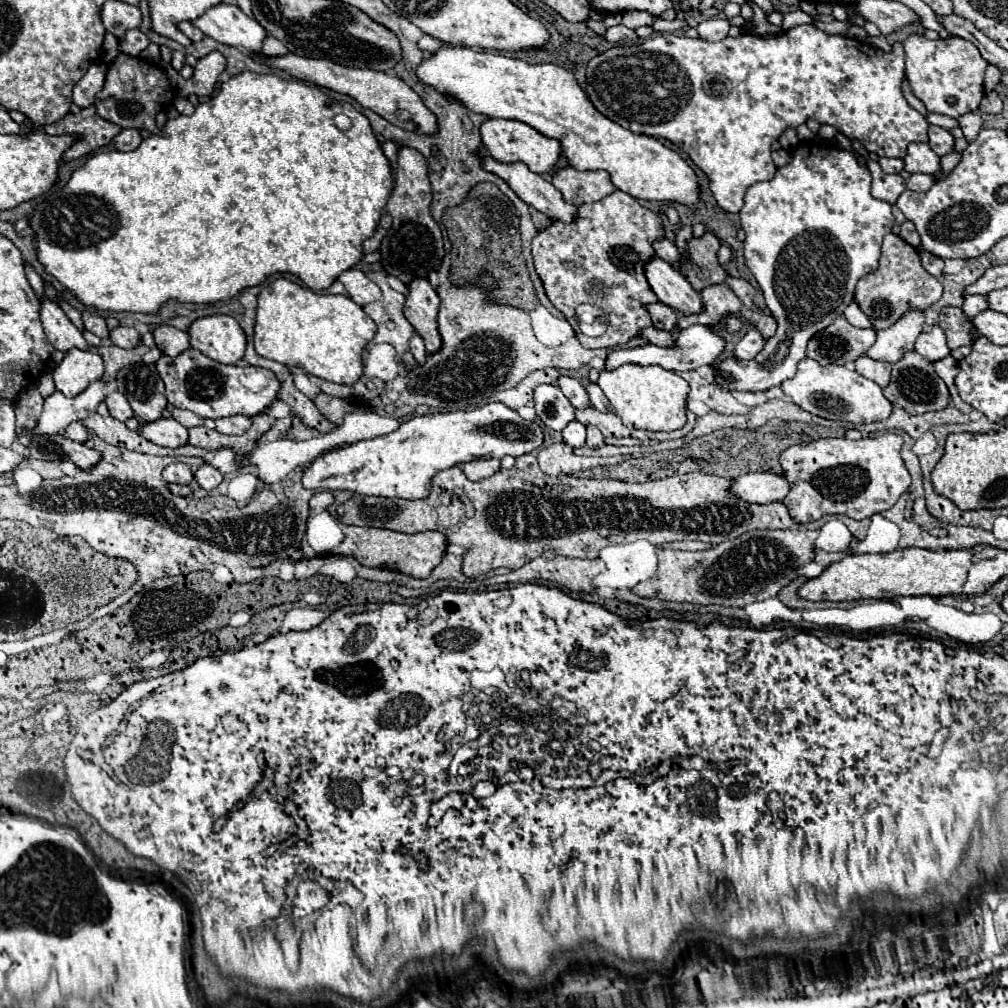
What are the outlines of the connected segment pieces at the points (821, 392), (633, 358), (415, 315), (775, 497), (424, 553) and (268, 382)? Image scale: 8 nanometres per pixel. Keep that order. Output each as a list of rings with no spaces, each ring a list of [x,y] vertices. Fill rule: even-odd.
[[[806,358],[804,362],[798,364],[796,376],[786,380],[782,384],[782,390],[800,408],[804,408],[816,416],[828,418],[828,420],[870,424],[870,422],[886,420],[892,412],[892,404],[884,398],[882,388],[876,382],[866,380],[864,376],[860,376],[856,370],[852,370],[848,366],[836,366],[836,364],[820,366],[820,364],[812,362],[810,358]]]
[[[698,324],[698,326],[700,326],[698,330],[694,326],[682,330],[678,336],[686,336],[686,344],[678,342],[674,348],[660,348],[660,346],[654,346],[654,344],[644,344],[644,346],[638,346],[638,348],[614,348],[606,356],[606,370],[614,370],[614,368],[618,368],[622,364],[640,364],[640,366],[656,364],[656,366],[662,366],[664,370],[672,370],[672,372],[696,370],[696,368],[700,368],[704,364],[712,366],[720,358],[726,342],[724,342],[722,336],[716,334],[714,328],[702,326],[702,324]]]
[[[418,278],[416,282],[412,282],[410,294],[406,296],[406,304],[404,304],[404,316],[414,326],[414,330],[422,336],[428,354],[434,354],[442,348],[442,338],[436,324],[438,306],[440,306],[440,298],[426,278]]]
[[[770,472],[742,474],[732,480],[728,494],[750,504],[770,504],[780,502],[788,494],[788,482],[784,482],[784,476]]]
[[[340,526],[344,532],[344,540],[328,550],[326,554],[338,554],[338,556],[352,556],[362,566],[368,568],[388,568],[402,574],[408,574],[412,578],[428,578],[428,574],[440,564],[444,550],[446,550],[446,538],[440,532],[418,532],[418,534],[400,534],[384,528],[360,528],[360,526]]]
[[[188,348],[176,358],[162,354],[162,358],[156,362],[156,368],[166,384],[168,402],[176,408],[192,410],[200,418],[218,420],[234,414],[252,418],[272,406],[280,392],[280,382],[272,370],[254,366],[226,366],[194,348]]]

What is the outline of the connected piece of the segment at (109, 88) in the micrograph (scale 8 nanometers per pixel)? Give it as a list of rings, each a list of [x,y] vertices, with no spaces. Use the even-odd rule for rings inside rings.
[[[118,54],[108,68],[106,84],[96,94],[94,106],[100,118],[114,122],[120,128],[136,128],[146,130],[150,134],[158,134],[160,128],[156,126],[156,114],[164,108],[166,94],[172,94],[172,86],[158,66],[148,64],[146,60],[134,56]]]

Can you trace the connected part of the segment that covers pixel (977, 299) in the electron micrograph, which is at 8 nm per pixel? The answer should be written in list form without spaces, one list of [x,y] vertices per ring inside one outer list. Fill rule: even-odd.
[[[966,296],[964,304],[962,304],[962,310],[968,314],[968,318],[974,318],[978,312],[982,312],[986,308],[988,308],[986,296]]]

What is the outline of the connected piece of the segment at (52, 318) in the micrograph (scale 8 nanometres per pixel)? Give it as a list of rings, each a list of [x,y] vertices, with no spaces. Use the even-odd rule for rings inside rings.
[[[44,298],[40,312],[42,312],[42,324],[44,324],[46,338],[56,350],[68,352],[72,348],[78,348],[78,350],[88,348],[82,332],[68,320],[68,316],[62,312],[60,306]]]

